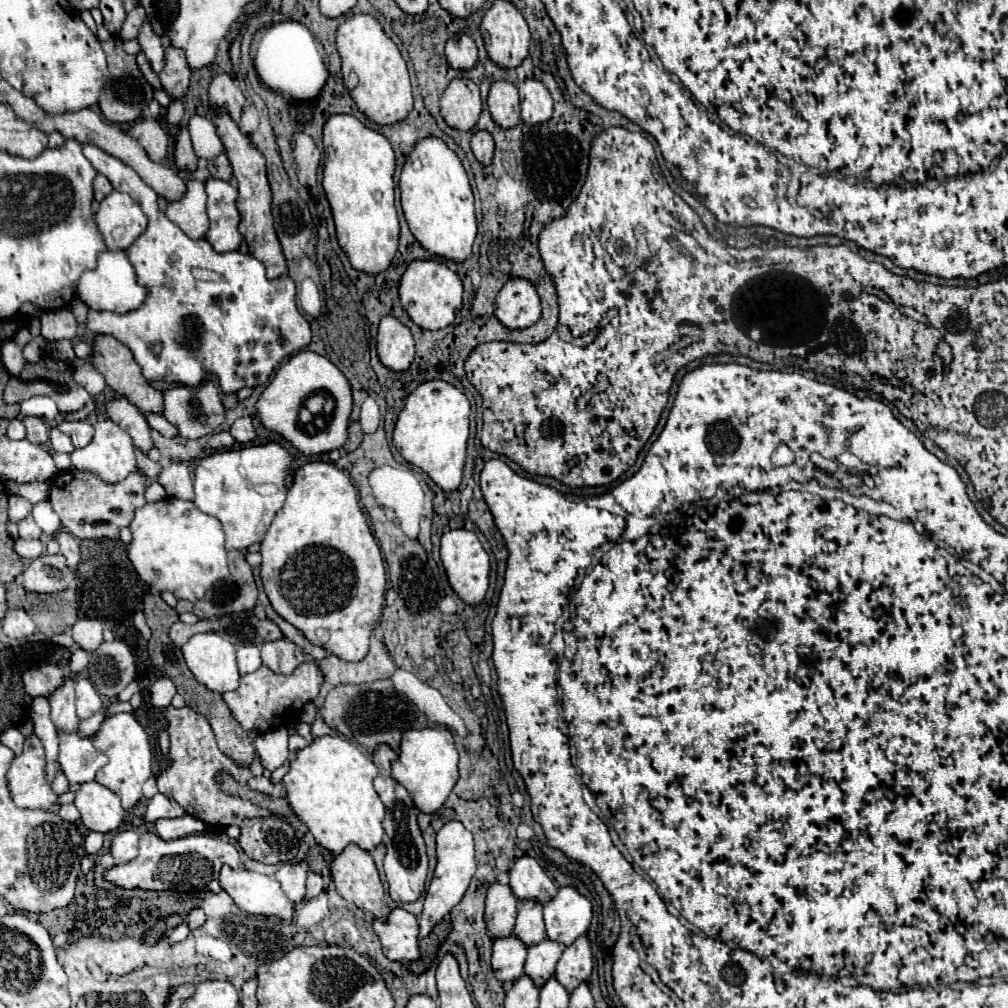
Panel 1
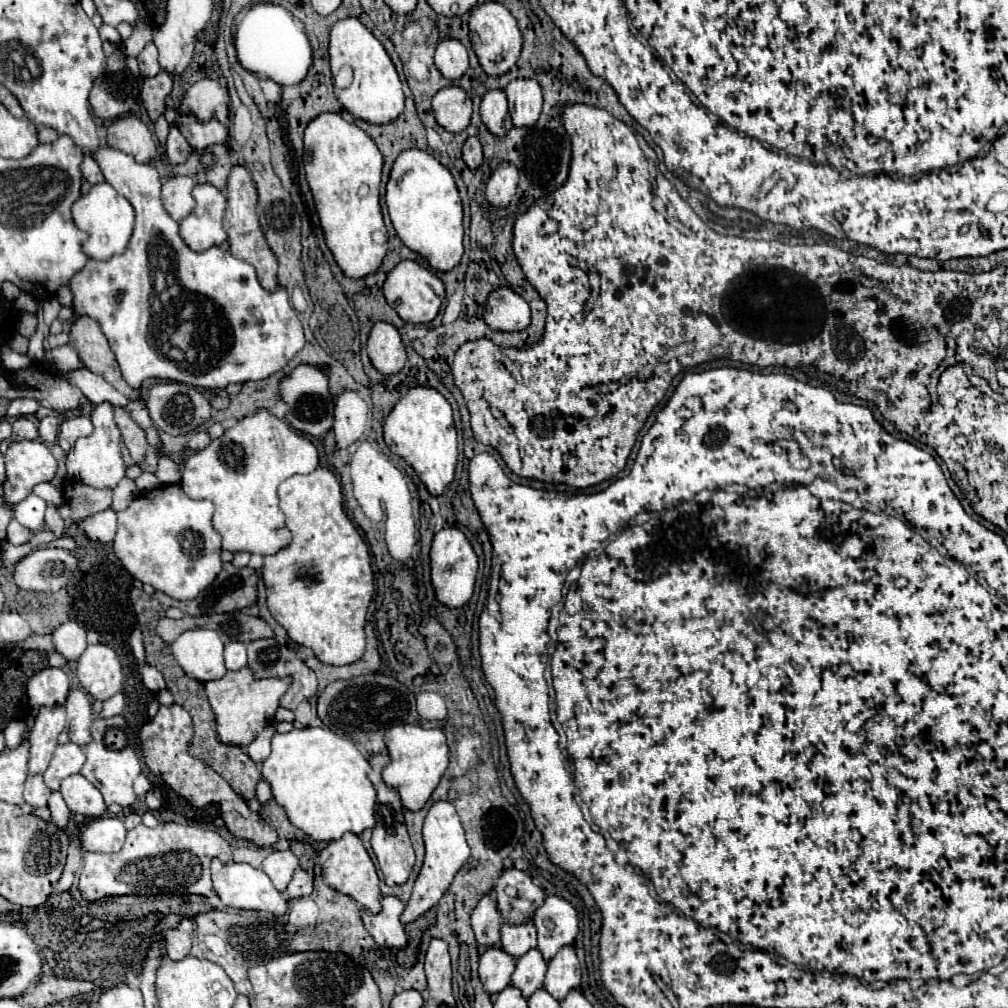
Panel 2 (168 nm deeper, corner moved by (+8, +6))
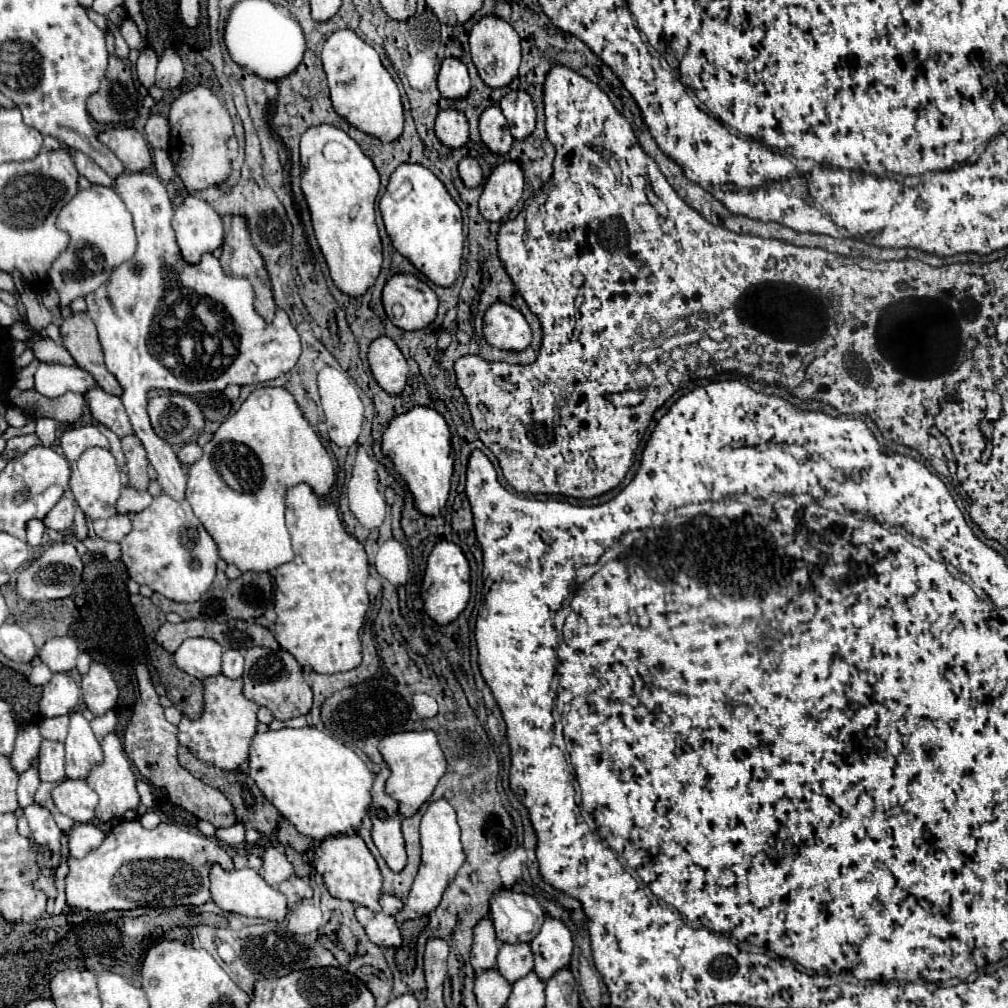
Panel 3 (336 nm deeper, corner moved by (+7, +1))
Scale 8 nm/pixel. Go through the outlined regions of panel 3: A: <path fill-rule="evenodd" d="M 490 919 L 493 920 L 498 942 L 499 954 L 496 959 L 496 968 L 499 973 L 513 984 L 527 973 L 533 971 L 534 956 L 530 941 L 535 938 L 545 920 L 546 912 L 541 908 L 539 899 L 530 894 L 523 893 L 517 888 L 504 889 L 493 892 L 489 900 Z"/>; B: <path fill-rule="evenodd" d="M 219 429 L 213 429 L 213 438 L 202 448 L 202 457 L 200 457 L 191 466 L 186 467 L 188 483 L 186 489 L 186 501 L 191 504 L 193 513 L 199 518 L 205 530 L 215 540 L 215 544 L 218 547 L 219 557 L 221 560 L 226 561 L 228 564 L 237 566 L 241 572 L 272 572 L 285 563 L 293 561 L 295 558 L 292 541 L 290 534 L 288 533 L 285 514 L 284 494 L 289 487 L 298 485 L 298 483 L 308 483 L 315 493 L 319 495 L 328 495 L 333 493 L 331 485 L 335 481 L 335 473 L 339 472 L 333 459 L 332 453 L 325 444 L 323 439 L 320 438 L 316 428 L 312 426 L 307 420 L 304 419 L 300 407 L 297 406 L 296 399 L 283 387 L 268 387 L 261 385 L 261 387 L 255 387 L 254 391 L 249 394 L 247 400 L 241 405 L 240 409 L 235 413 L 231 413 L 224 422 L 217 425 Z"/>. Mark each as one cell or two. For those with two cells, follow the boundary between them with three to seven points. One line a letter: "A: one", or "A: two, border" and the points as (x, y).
A: two, border (529, 943), (520, 941), (503, 942), (500, 944)
B: one

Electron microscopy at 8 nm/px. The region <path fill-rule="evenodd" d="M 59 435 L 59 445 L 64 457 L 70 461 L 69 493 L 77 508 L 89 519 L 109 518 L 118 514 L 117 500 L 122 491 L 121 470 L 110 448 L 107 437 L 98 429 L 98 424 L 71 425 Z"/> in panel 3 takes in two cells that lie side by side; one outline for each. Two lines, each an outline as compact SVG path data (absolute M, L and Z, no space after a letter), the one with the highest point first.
M98 424L71 425L65 427L67 431L62 431L59 435L59 445L63 450L64 457L70 462L76 461L83 451L91 447L108 448L107 437L98 429Z
M95 446L86 449L76 461L70 462L70 470L69 493L86 518L101 519L118 514L116 504L123 486L121 470L110 448Z

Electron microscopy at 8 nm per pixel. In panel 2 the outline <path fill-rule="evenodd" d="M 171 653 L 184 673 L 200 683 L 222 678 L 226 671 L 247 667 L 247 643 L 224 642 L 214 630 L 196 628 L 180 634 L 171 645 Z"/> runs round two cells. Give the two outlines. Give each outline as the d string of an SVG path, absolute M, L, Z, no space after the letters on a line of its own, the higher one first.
M196 628L180 634L171 645L171 653L187 676L203 683L226 674L224 648L225 642L216 631Z
M225 642L223 657L227 671L236 671L247 667L247 643Z

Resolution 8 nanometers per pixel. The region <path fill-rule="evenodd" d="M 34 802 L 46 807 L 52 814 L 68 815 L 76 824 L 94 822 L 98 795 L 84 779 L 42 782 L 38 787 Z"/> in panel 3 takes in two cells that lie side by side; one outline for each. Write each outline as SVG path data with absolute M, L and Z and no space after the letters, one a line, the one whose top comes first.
M84 779L60 780L52 791L58 813L68 815L76 824L94 822L98 795Z
M42 782L38 787L34 802L46 807L52 814L58 813L57 807L52 799L52 791L58 782Z

